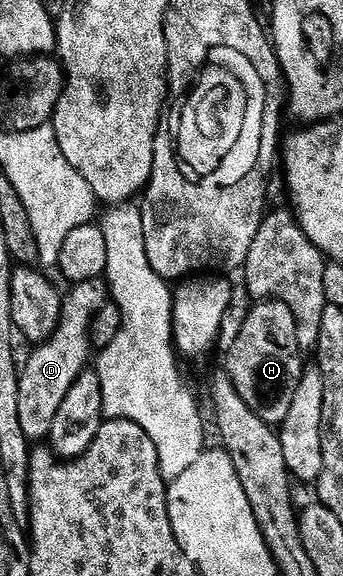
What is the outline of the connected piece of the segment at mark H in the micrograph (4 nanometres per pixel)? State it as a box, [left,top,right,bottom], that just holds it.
[225,299,305,427]

